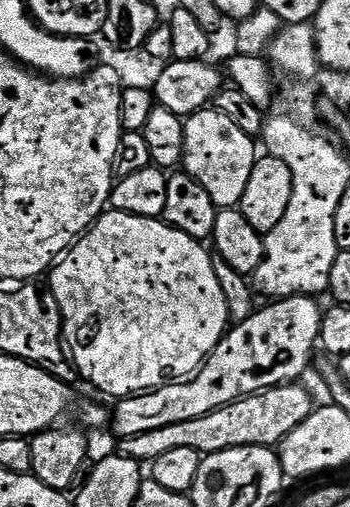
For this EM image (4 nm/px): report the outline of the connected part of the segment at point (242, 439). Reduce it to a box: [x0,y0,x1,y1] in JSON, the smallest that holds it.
[121,383,315,461]

